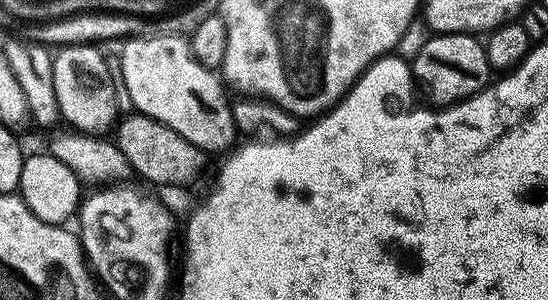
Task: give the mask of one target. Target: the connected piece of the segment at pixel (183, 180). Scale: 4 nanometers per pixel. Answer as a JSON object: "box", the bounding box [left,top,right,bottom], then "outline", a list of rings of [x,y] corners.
{"box":[115,113,206,187],"outline":[[[129,113],[129,116],[122,118],[115,127],[115,142],[117,148],[127,157],[127,161],[133,166],[134,172],[138,176],[142,175],[146,179],[144,182],[158,183],[161,187],[189,187],[205,171],[206,152],[199,150],[187,137],[179,137],[175,129],[163,125],[163,121],[155,121],[151,117],[140,113]]]}

